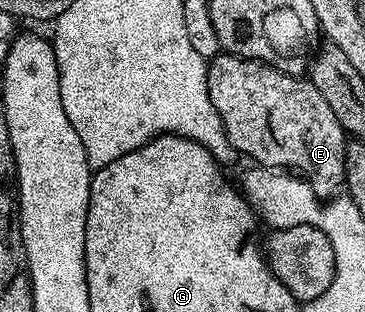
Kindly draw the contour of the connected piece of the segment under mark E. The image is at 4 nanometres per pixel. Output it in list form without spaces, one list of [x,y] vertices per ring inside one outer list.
[[[218,54],[208,61],[209,73],[207,74],[207,86],[209,87],[209,97],[211,98],[211,106],[215,106],[215,110],[221,124],[225,127],[225,137],[231,142],[231,146],[238,154],[250,156],[254,165],[262,168],[275,168],[283,172],[288,172],[290,177],[300,178],[317,193],[321,198],[332,198],[342,191],[345,179],[345,145],[347,143],[347,133],[341,127],[339,118],[335,118],[335,114],[331,111],[331,106],[327,106],[327,102],[323,98],[323,94],[319,94],[319,90],[315,90],[315,86],[309,83],[308,79],[300,76],[288,76],[275,68],[270,68],[257,60],[245,60],[242,56],[231,56],[228,54]]]

